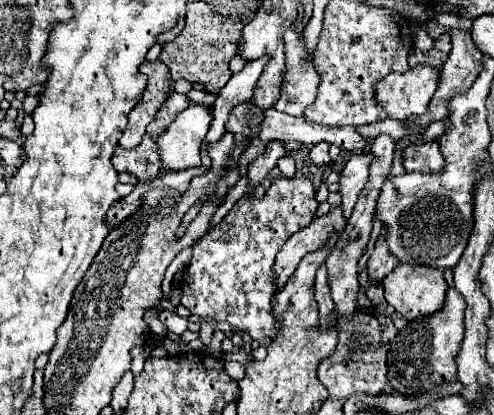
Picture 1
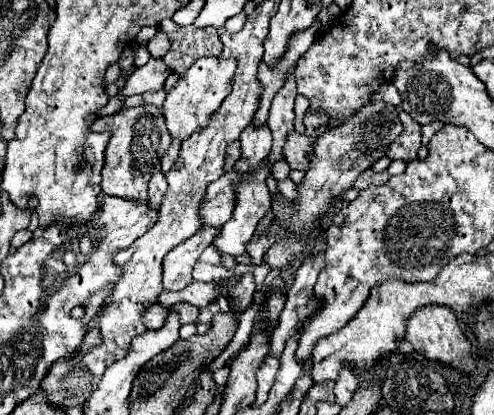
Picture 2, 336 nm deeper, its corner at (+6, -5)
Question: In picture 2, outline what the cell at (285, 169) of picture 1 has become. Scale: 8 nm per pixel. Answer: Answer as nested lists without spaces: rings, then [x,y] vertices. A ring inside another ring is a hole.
[[[369,169],[369,171],[363,171],[363,173],[357,177],[355,189],[367,189],[369,185],[383,185],[387,179],[389,179],[389,173],[387,173],[387,171],[375,173],[373,169]]]

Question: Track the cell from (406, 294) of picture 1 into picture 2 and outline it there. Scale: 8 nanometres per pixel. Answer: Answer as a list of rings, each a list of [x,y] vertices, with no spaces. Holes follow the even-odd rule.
[[[421,307],[419,311],[415,311],[407,323],[407,333],[405,339],[415,347],[417,353],[421,353],[425,359],[429,361],[437,361],[443,365],[449,365],[453,369],[457,369],[459,373],[465,375],[475,375],[475,361],[471,357],[471,343],[465,337],[465,333],[461,331],[455,313],[449,307]]]

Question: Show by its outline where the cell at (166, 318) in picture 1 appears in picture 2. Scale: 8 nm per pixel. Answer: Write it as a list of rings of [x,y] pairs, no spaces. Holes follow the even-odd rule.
[[[153,303],[153,305],[147,307],[147,311],[143,313],[143,325],[145,325],[147,329],[159,329],[159,327],[165,323],[167,315],[169,315],[169,309],[161,307],[159,303]]]

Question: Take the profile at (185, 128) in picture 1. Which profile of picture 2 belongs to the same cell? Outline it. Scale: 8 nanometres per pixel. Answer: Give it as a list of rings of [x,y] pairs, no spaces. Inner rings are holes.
[[[201,57],[179,77],[175,87],[167,93],[165,103],[161,107],[161,111],[165,115],[165,121],[167,121],[167,129],[171,131],[173,137],[187,139],[195,131],[199,131],[201,127],[207,125],[209,117],[219,109],[221,101],[229,95],[229,89],[231,89],[229,85],[231,85],[235,69],[237,69],[235,59]]]

